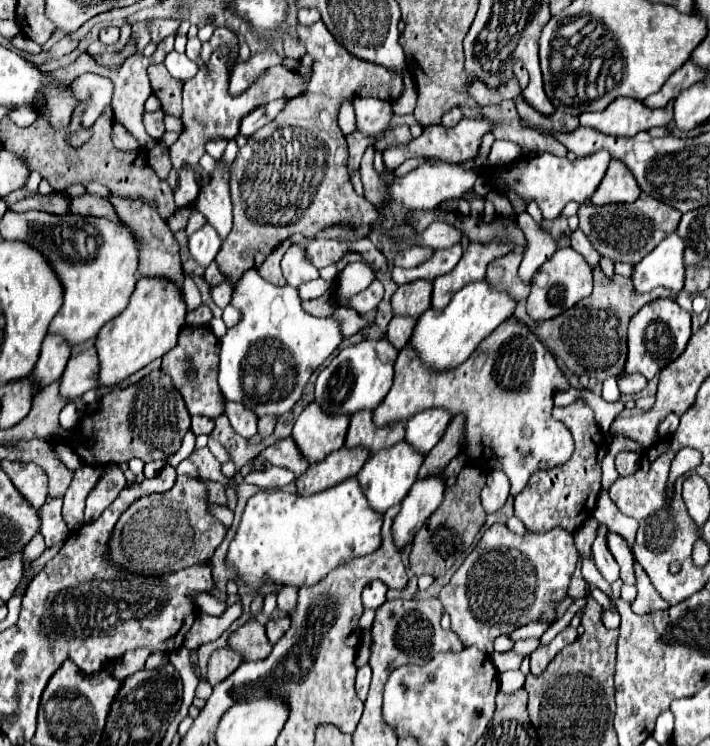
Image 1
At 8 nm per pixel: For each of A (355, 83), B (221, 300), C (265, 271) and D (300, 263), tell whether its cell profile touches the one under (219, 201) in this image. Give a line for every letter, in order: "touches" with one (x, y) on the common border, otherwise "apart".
A: touches (231, 204)
B: apart
C: apart
D: apart

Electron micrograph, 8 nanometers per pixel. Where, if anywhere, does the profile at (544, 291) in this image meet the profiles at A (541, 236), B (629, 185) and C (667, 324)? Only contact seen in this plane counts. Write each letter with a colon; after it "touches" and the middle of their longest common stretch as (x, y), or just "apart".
A: touches (548, 259)
B: apart
C: apart

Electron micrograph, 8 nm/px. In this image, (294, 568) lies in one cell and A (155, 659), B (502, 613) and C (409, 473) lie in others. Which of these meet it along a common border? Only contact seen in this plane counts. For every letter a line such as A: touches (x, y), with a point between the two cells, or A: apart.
A: apart
B: apart
C: touches (365, 497)

